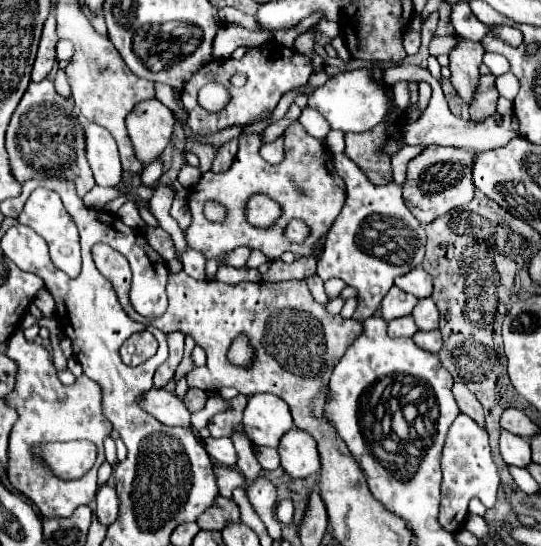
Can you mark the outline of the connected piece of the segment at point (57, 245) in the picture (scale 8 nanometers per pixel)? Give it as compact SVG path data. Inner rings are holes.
M36 189L32 191L30 199L24 205L24 211L20 213L18 223L24 223L28 227L34 227L34 231L38 235L44 237L44 241L50 247L50 257L56 263L58 269L62 269L64 273L68 273L70 277L76 277L80 273L80 241L78 241L78 229L72 221L72 217L68 215L68 211L62 205L62 199L58 197L58 193L50 191L50 189Z

